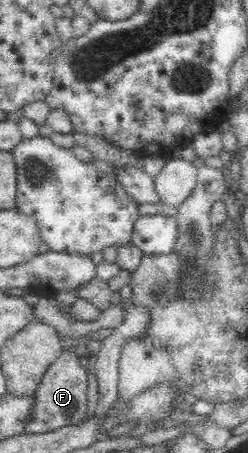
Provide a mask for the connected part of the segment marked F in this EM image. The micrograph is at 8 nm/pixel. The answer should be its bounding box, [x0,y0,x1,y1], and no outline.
[25,347,89,434]

